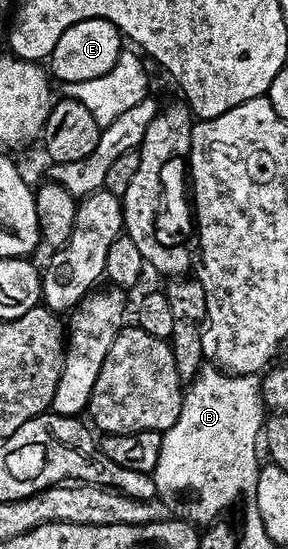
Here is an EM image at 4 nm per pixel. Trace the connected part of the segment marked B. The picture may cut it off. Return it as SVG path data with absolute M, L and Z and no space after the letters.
M205 366L201 368L200 373L196 375L196 377L191 380L191 382L183 389L183 394L184 394L184 401L182 402L182 410L178 414L178 422L174 422L174 426L170 426L167 428L165 432L162 433L162 450L158 454L158 462L154 466L154 470L152 471L151 478L156 483L156 490L157 493L160 494L168 494L164 492L193 492L194 495L196 495L196 504L198 507L201 508L202 511L204 512L220 512L223 510L223 508L228 508L231 506L232 503L235 502L236 499L239 498L239 496L244 496L247 494L252 494L255 493L256 491L256 483L258 482L258 474L260 473L261 470L261 465L259 463L256 464L256 440L258 444L258 437L261 435L263 426L264 426L264 421L266 419L266 409L264 407L264 400L260 396L260 380L257 379L255 375L250 375L250 376L234 376L231 375L223 370L221 370L219 367L216 366Z

